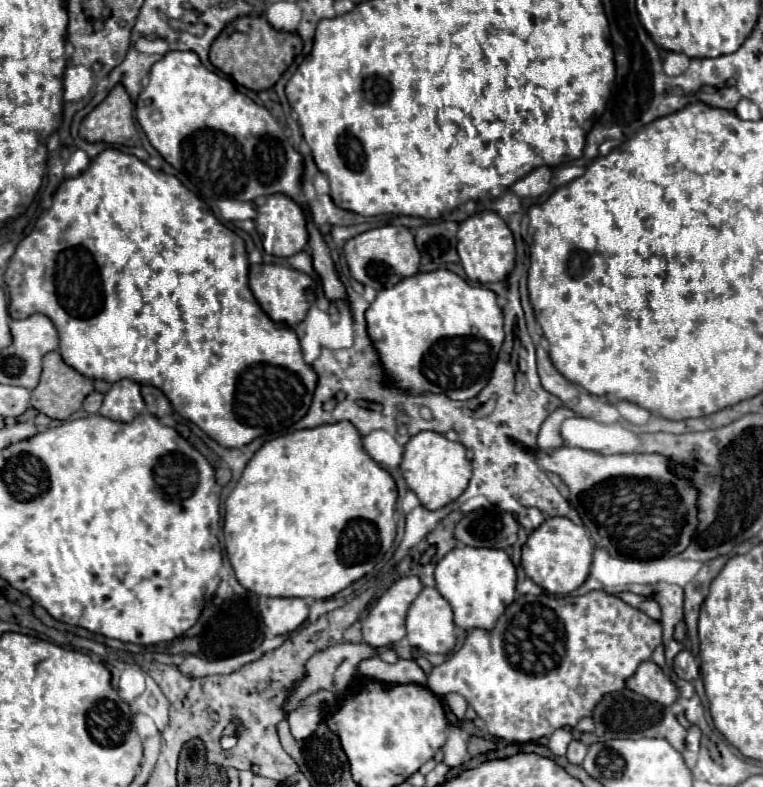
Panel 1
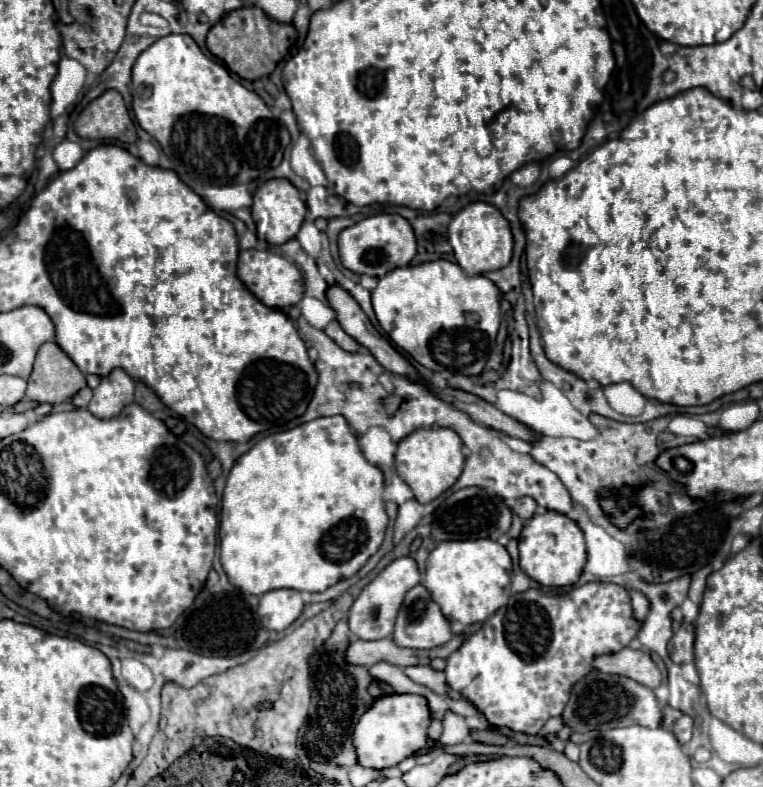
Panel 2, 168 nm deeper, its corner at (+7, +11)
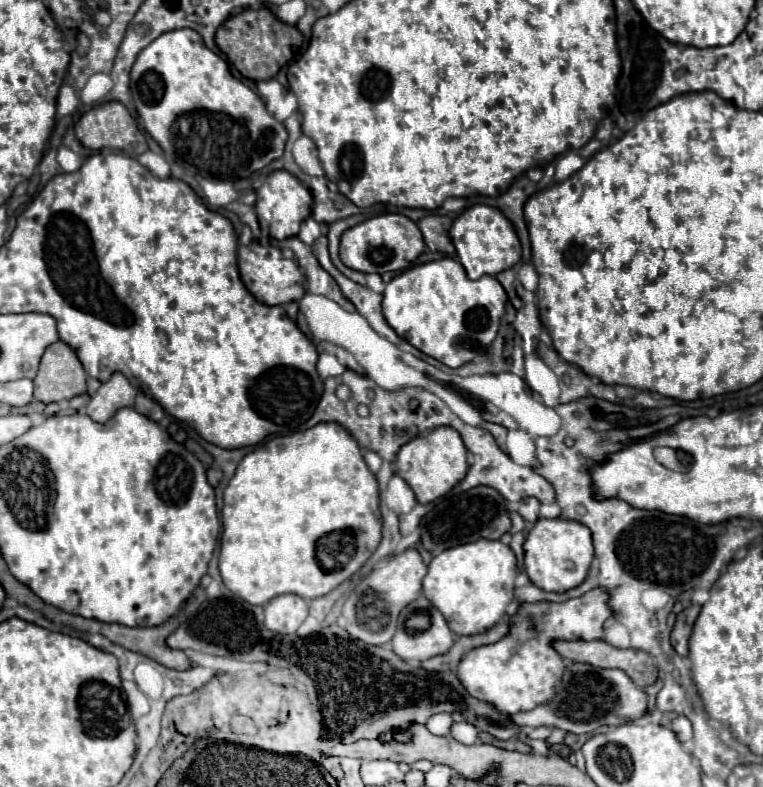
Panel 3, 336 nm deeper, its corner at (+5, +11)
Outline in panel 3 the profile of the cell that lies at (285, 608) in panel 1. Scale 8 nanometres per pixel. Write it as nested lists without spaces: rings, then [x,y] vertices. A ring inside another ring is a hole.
[[[280,594],[264,604],[264,624],[276,634],[294,634],[308,616],[308,604],[296,594]]]

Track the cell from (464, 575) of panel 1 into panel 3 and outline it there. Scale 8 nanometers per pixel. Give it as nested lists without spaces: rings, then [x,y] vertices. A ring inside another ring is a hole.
[[[476,540],[440,552],[428,564],[428,574],[422,580],[424,596],[442,612],[450,630],[458,636],[484,632],[496,624],[514,596],[516,556],[510,546],[500,540]]]

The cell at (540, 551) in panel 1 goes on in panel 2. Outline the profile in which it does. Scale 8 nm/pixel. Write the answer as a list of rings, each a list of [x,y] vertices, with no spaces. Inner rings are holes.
[[[560,512],[534,514],[518,538],[520,568],[542,586],[576,584],[586,564],[586,542],[580,526]]]

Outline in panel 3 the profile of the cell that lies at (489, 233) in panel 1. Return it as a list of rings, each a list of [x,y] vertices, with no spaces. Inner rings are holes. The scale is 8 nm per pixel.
[[[484,204],[466,208],[454,220],[454,224],[450,228],[450,238],[456,246],[460,264],[464,266],[468,278],[472,278],[472,280],[478,280],[484,274],[494,276],[506,268],[512,268],[520,260],[520,254],[522,254],[520,240],[514,232],[512,222],[498,208],[484,206]]]

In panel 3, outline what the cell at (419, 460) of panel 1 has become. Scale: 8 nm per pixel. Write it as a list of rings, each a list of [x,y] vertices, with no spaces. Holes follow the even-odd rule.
[[[440,426],[428,434],[420,434],[418,438],[412,438],[410,442],[406,442],[406,446],[402,446],[402,450],[396,456],[394,466],[396,466],[396,474],[404,478],[406,484],[414,490],[416,500],[420,504],[428,504],[444,496],[466,476],[468,472],[466,446],[454,428]]]

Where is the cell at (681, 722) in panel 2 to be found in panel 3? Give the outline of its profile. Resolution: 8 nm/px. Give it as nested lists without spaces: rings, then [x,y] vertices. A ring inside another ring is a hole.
[[[678,716],[672,720],[672,730],[676,732],[680,742],[688,742],[692,738],[692,722],[686,716]]]

